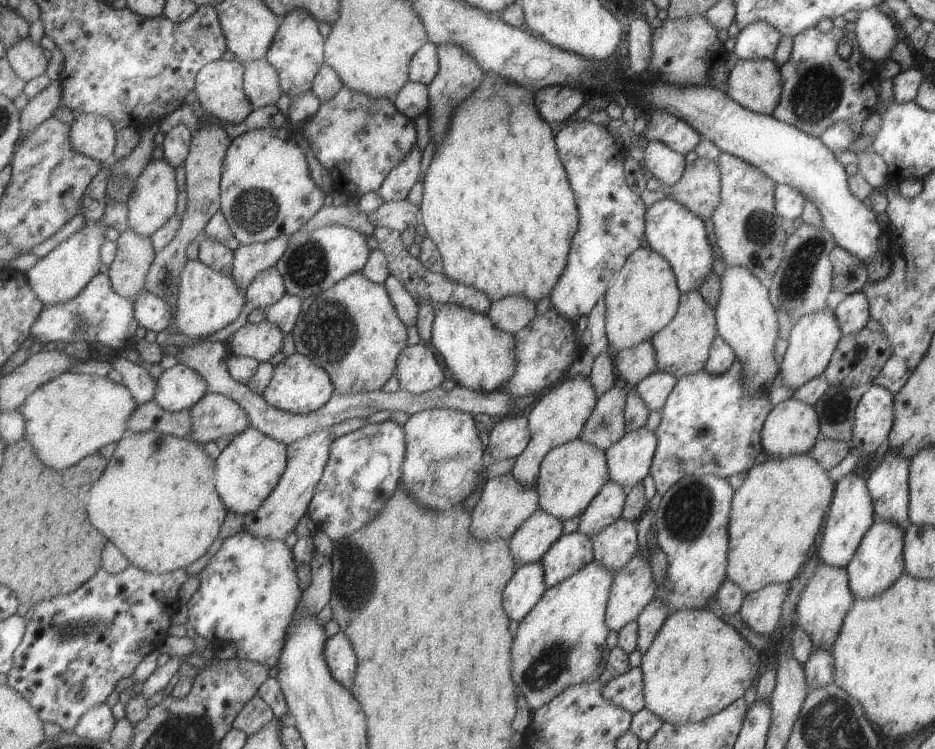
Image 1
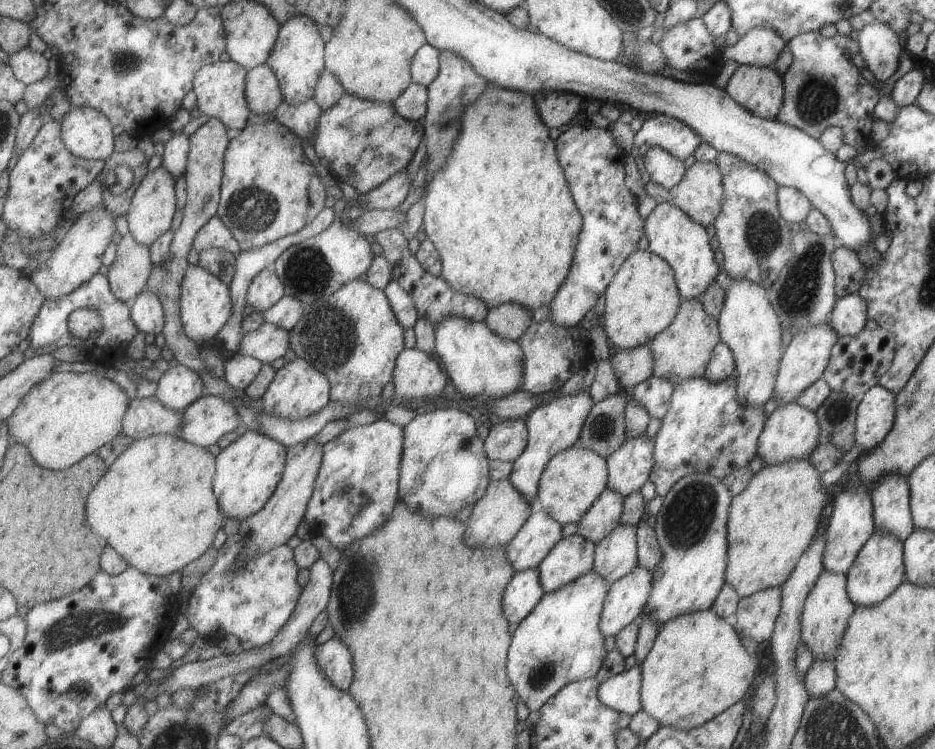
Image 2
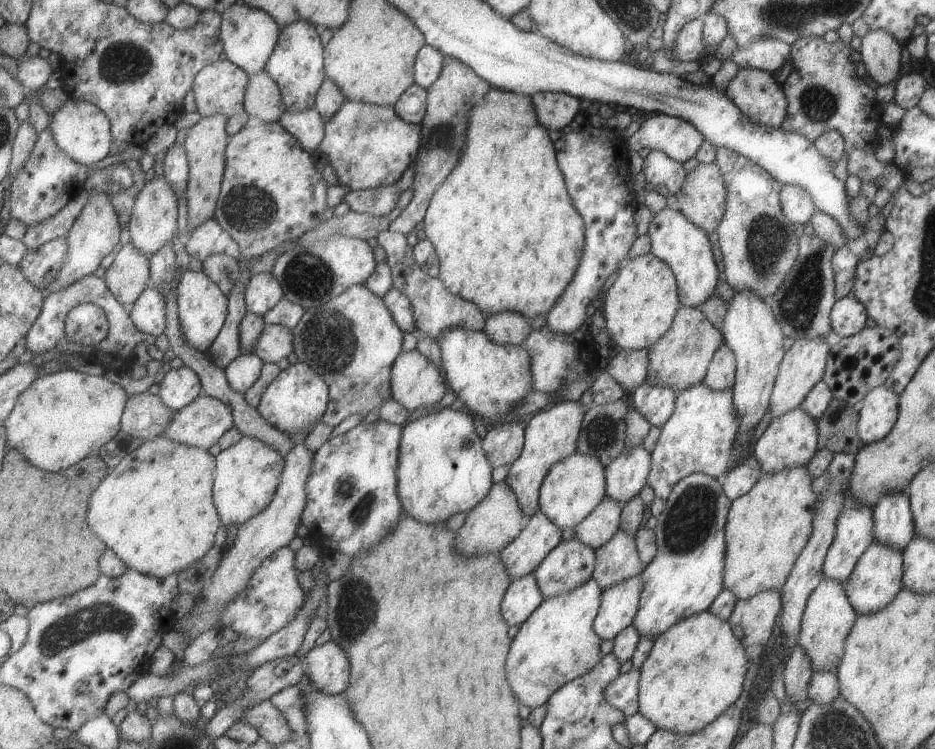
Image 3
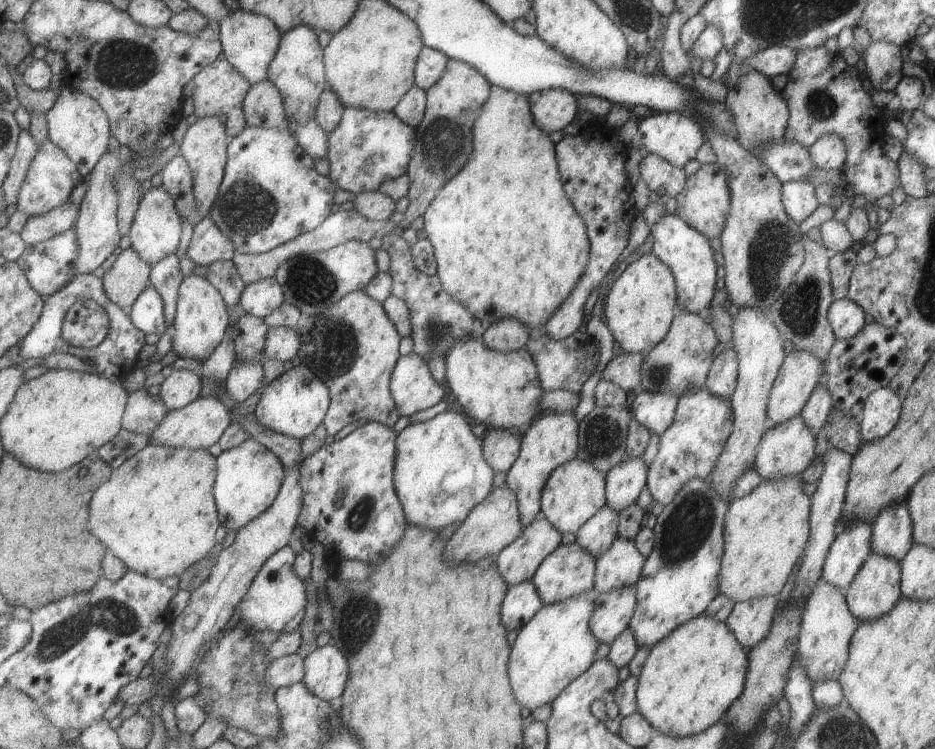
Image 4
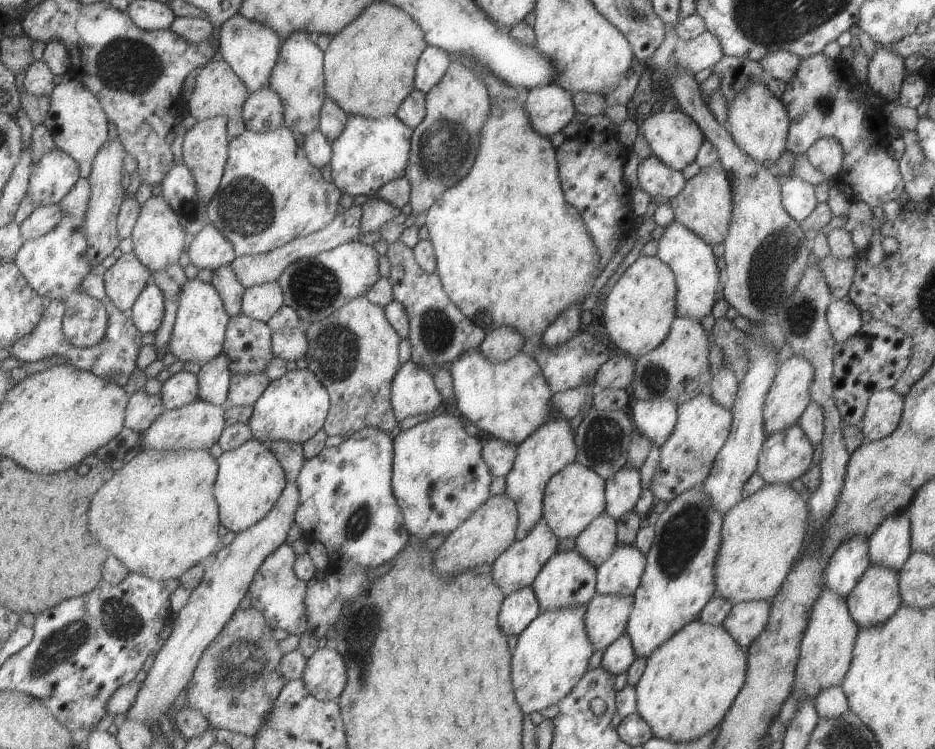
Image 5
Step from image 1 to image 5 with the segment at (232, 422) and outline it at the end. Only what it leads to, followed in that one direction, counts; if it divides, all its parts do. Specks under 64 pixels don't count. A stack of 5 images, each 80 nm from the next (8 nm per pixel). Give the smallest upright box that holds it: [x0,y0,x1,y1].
[141,399,226,451]

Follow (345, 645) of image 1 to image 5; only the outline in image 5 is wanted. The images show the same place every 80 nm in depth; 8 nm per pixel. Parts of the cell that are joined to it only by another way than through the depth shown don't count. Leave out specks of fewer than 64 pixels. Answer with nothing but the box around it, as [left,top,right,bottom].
[302,646,347,701]

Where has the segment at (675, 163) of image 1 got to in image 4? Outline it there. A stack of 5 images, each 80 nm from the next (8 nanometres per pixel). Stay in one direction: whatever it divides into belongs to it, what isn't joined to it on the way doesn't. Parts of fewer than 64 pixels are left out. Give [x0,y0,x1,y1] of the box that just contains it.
[639,153,686,198]

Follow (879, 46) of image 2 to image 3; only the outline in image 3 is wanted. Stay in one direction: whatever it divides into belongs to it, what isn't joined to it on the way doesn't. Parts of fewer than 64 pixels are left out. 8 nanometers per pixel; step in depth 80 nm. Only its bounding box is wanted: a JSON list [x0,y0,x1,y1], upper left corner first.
[855,28,904,85]

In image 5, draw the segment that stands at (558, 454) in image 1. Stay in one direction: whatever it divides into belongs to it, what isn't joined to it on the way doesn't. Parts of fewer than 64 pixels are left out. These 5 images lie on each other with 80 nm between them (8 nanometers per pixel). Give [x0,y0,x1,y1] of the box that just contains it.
[542,461,604,538]

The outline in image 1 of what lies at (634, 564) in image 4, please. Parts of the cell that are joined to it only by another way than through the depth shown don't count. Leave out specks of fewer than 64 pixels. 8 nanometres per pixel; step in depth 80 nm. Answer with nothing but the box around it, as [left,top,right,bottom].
[590,518,638,575]

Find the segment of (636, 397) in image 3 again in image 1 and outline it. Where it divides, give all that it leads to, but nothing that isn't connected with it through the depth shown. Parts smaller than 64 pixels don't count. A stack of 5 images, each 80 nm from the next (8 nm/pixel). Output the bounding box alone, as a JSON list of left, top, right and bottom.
[635,371,677,411]

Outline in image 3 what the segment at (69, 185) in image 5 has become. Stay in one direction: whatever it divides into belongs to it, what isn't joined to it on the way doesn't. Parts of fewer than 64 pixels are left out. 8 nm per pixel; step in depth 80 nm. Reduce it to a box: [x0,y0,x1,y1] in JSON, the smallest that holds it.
[10,126,117,228]

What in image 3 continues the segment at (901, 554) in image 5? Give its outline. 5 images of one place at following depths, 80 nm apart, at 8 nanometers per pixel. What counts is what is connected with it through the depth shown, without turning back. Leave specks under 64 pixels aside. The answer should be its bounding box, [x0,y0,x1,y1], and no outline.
[872,491,915,551]

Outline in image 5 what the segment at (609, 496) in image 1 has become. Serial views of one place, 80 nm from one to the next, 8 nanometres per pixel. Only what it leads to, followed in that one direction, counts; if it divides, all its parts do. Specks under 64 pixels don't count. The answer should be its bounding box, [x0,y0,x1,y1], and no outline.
[575,512,616,567]

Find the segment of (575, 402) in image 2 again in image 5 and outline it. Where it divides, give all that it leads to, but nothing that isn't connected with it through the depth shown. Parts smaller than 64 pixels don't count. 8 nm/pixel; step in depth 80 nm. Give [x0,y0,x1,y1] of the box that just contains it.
[504,414,576,539]

